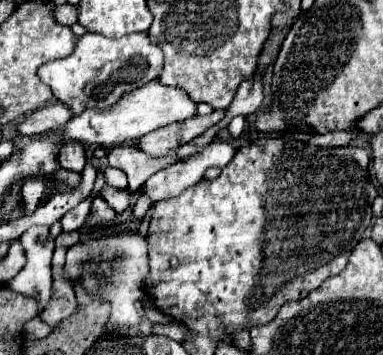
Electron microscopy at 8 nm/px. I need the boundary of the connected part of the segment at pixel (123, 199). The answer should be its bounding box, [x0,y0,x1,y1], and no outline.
[101,186,131,214]

